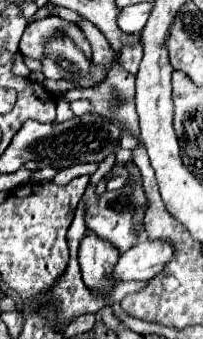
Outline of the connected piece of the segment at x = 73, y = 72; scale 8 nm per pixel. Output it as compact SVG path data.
M53 38L47 44L47 58L43 58L43 74L45 78L67 78L77 82L81 88L97 86L103 82L107 72L95 64L91 64L85 54L73 46L69 38Z

